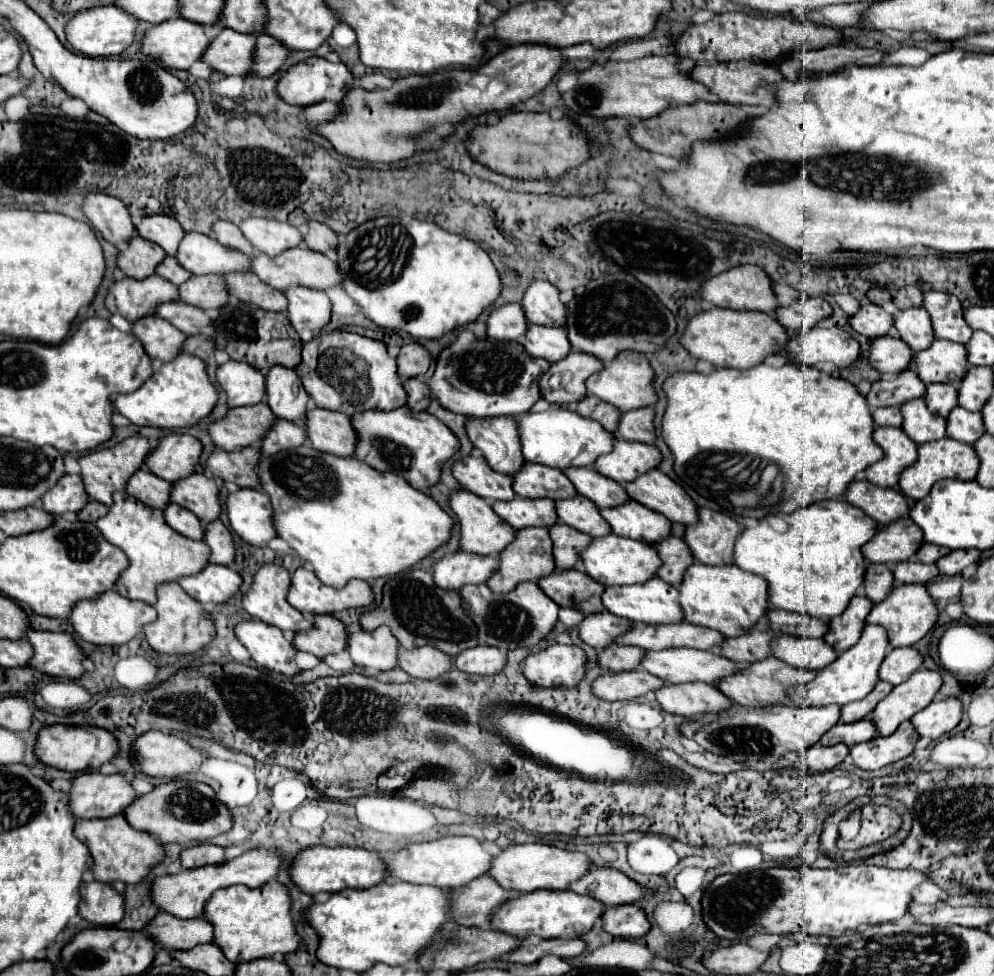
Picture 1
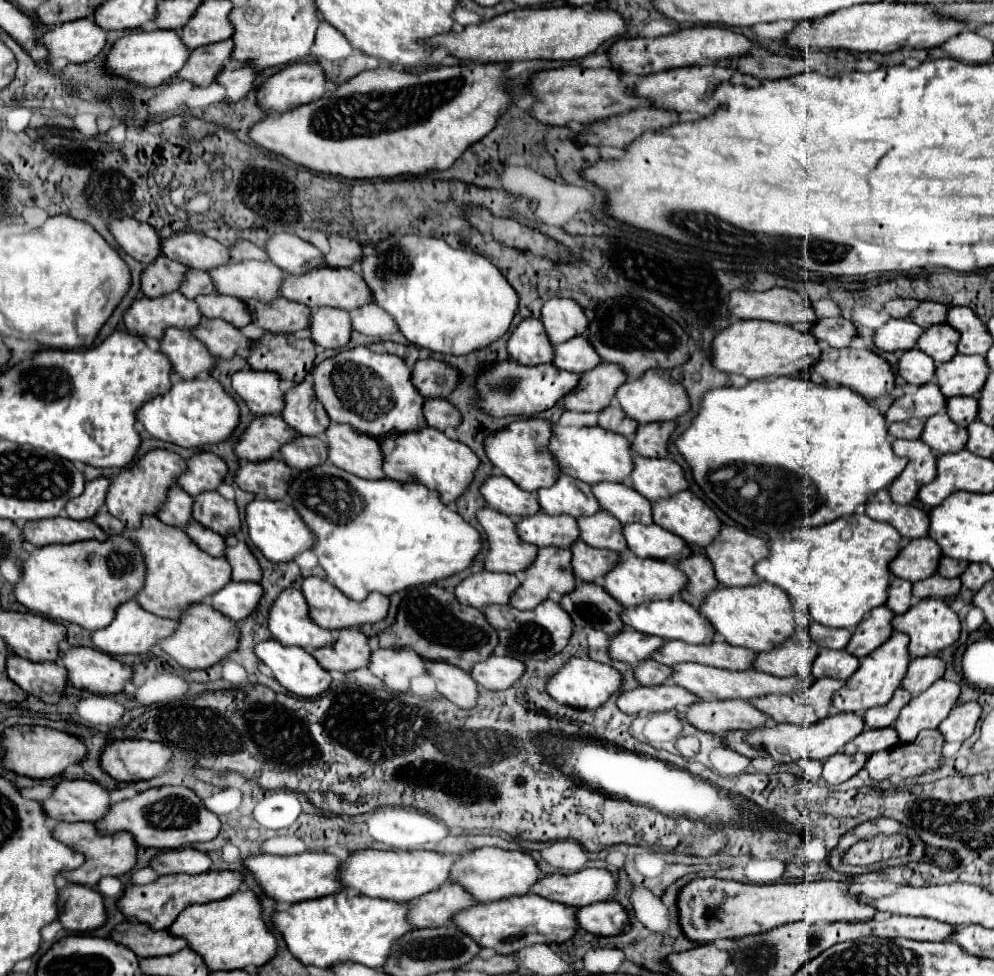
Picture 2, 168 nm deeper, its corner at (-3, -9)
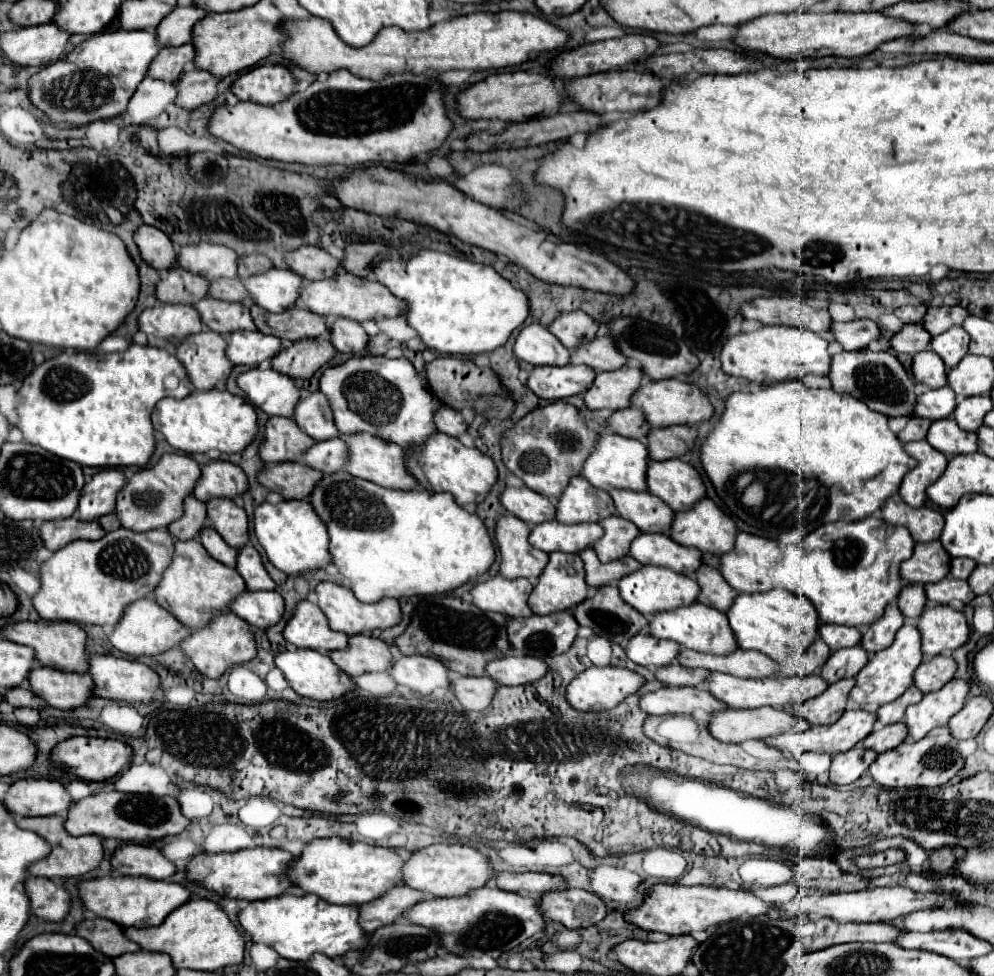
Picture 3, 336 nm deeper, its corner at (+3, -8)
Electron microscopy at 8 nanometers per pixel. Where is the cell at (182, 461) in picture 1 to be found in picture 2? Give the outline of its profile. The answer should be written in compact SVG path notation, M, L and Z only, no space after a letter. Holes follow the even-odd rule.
M202 451L188 461L188 471L178 479L178 485L192 497L204 491L216 491L224 477L228 475L228 465L214 453Z

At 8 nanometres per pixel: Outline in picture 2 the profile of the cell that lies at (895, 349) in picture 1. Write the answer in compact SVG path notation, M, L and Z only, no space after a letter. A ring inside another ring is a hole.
M910 349L902 355L900 363L898 363L898 373L912 385L922 385L928 381L934 381L934 373L936 373L936 363L932 357L924 355L920 349Z

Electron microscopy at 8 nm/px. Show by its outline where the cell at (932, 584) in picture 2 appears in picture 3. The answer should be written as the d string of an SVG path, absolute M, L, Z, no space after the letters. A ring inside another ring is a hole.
M942 578L938 582L924 584L926 598L934 604L948 604L952 600L962 600L962 604L970 602L974 598L974 592L970 590L966 580L956 580L956 578Z

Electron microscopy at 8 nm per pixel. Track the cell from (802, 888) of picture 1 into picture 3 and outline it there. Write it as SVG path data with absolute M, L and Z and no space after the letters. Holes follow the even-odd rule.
M656 884L648 888L644 904L638 910L626 914L630 922L648 932L666 932L670 936L684 936L694 930L708 930L710 926L720 926L732 922L740 916L776 916L782 918L782 912L772 904L746 888L724 888L724 886L682 886L682 884Z

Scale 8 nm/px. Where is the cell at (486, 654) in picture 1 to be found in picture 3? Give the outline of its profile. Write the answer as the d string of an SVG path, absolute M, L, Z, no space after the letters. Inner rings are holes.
M502 656L486 664L486 676L490 676L494 682L504 686L516 686L516 684L528 684L542 674L546 674L548 666L540 658L514 658L514 656Z

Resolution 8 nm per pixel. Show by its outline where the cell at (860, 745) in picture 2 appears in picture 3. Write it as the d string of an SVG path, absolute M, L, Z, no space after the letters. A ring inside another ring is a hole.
M902 722L898 724L890 724L890 726L882 726L874 732L870 732L862 742L858 742L856 746L860 748L870 748L874 752L886 752L886 750L892 750L896 748L900 742L904 742L904 738L908 736L908 730Z

